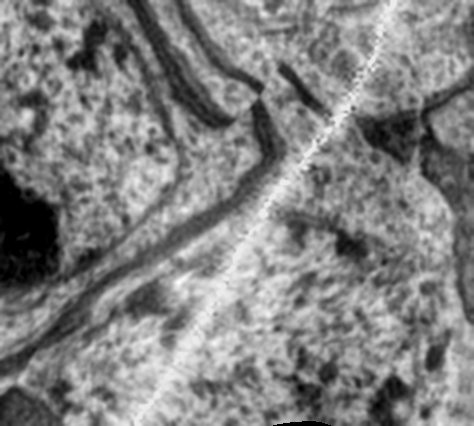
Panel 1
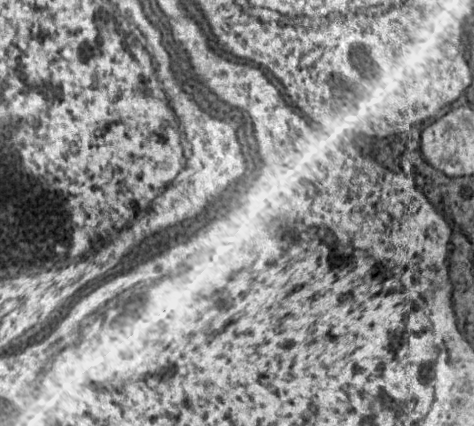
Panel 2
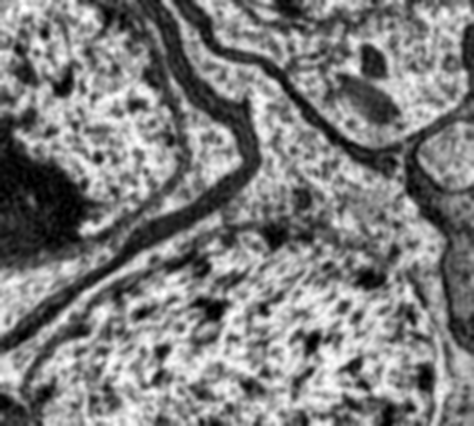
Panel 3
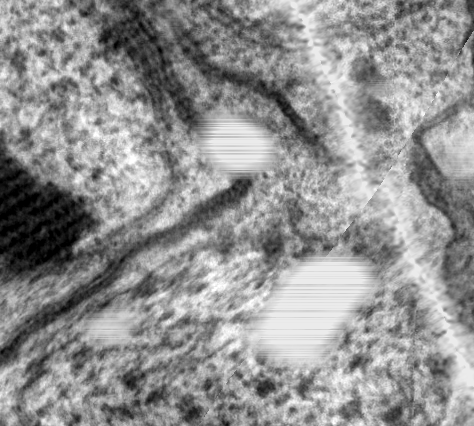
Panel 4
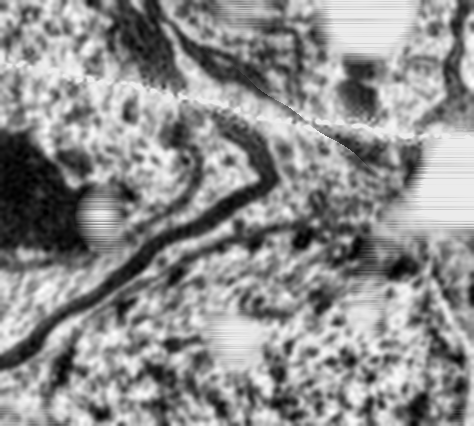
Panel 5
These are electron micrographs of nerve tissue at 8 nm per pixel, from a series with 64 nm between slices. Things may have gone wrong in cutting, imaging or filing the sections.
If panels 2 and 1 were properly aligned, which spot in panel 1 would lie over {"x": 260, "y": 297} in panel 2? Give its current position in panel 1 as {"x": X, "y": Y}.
{"x": 269, "y": 283}

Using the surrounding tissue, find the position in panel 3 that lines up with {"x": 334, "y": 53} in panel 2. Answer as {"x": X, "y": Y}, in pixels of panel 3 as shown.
{"x": 340, "y": 47}

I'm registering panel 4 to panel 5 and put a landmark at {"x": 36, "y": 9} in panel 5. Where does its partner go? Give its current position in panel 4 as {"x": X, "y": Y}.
{"x": 28, "y": 18}

